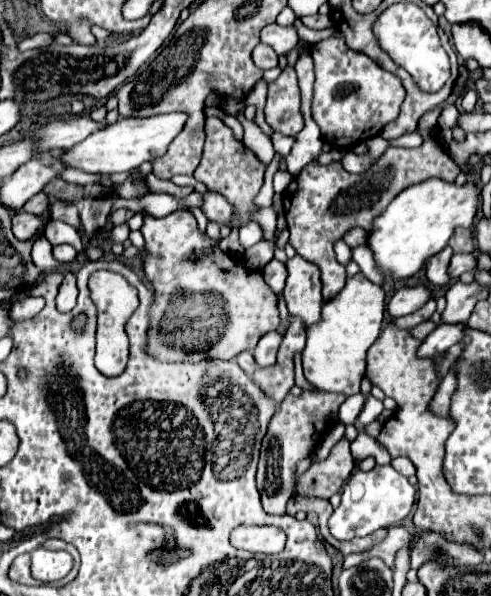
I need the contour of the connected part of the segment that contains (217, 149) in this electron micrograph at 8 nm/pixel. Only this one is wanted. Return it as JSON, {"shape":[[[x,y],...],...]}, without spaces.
{"shape":[[[206,118],[204,154],[202,154],[202,160],[200,160],[200,164],[198,164],[193,176],[198,182],[206,184],[208,190],[220,192],[232,206],[238,208],[240,216],[236,216],[230,222],[230,226],[246,224],[244,222],[244,214],[248,214],[248,210],[256,208],[252,204],[252,200],[256,198],[256,194],[262,188],[264,170],[266,170],[266,166],[258,160],[258,156],[252,150],[248,150],[242,142],[238,142],[234,138],[232,130],[220,118]]]}

